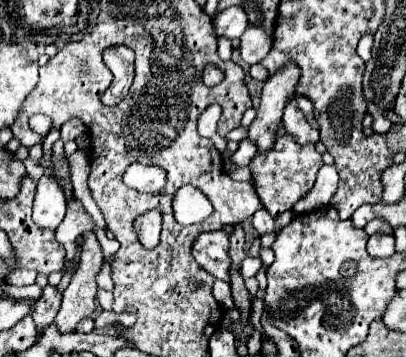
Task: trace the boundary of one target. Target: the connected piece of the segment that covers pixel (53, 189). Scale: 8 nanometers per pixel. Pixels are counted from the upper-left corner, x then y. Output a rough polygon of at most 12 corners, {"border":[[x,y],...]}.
{"border":[[53,175],[37,181],[33,221],[57,229],[65,193]]}

